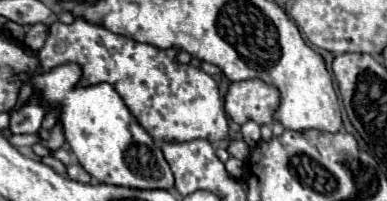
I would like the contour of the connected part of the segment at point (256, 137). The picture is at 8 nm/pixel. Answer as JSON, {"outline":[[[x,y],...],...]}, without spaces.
{"outline":[[[248,121],[242,125],[242,137],[244,141],[248,143],[248,147],[256,147],[256,143],[262,143],[262,137],[260,137],[260,125],[254,123],[254,121]]]}

